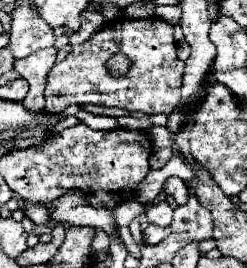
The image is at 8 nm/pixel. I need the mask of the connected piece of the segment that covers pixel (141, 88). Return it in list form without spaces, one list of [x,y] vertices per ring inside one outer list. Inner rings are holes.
[[[117,19],[111,25],[95,31],[87,41],[75,45],[69,55],[57,63],[45,85],[47,113],[61,113],[69,105],[93,103],[103,107],[123,107],[133,113],[165,113],[169,115],[179,103],[185,63],[177,59],[173,39],[173,25],[159,19]],[[123,53],[129,57],[129,71],[125,75],[111,75],[107,61],[111,55]]]

